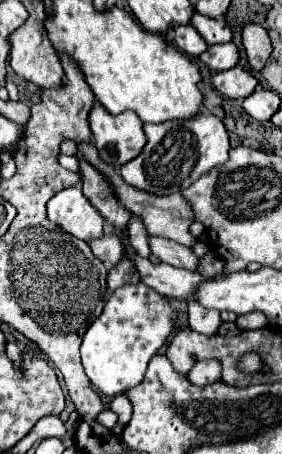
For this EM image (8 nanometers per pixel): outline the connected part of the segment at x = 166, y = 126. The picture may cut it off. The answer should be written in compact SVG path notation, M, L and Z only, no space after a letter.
M200 113L194 119L186 119L186 121L168 121L168 123L160 123L160 125L148 123L148 125L144 125L144 131L146 131L146 139L148 139L144 151L122 167L124 181L142 191L148 191L154 195L170 195L170 193L182 191L182 189L190 187L200 175L208 173L212 167L218 167L228 161L228 133L226 133L222 121L218 117L214 117L212 113Z

